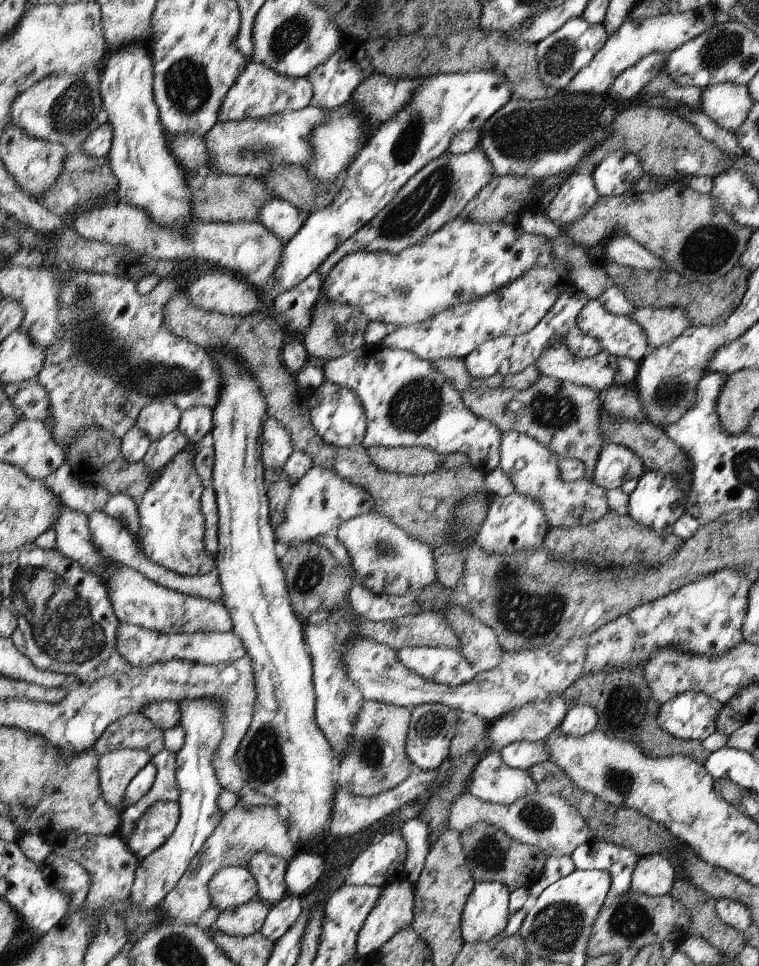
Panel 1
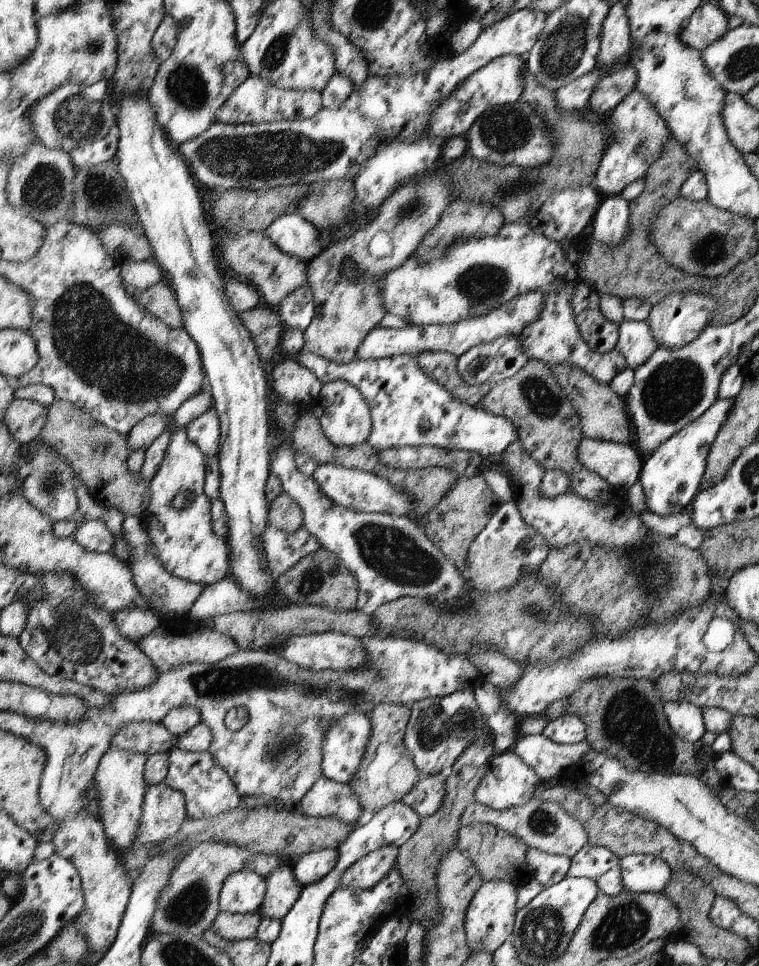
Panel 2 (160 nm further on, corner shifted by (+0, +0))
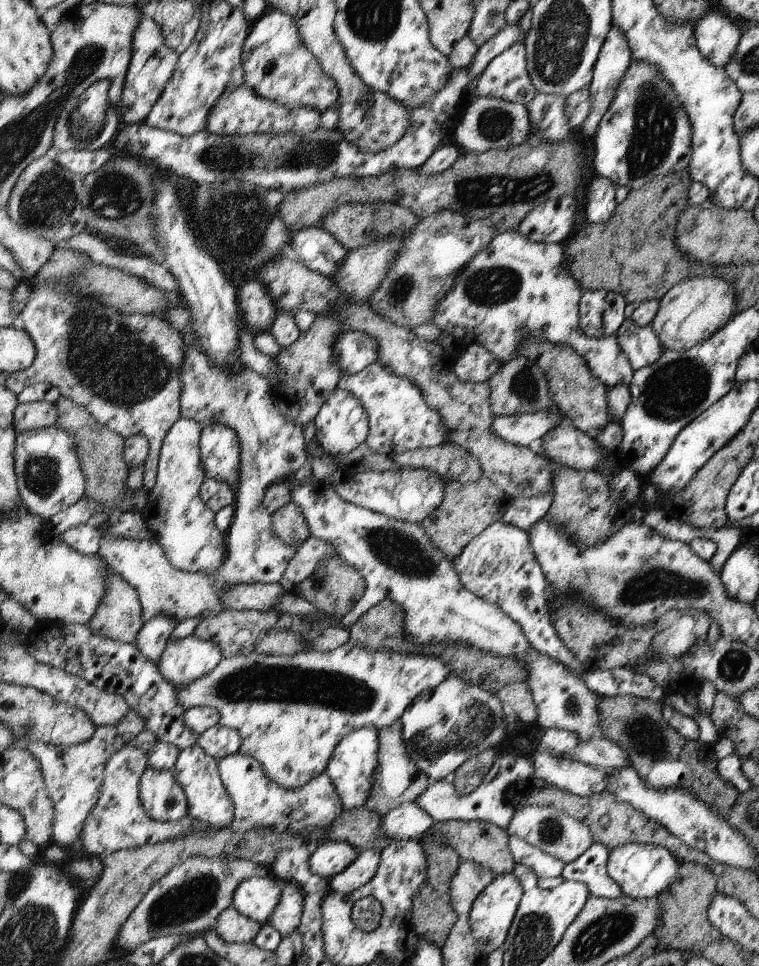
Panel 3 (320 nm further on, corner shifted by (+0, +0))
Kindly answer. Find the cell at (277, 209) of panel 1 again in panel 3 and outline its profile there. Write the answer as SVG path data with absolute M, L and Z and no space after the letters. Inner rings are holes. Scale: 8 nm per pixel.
M310 227L291 235L289 255L327 277L335 276L349 253L347 247L324 228Z

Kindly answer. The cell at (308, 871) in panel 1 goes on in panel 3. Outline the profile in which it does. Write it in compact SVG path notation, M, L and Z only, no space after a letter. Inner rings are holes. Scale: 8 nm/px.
M330 840L314 848L309 860L310 868L314 874L331 879L350 866L358 854L351 843Z

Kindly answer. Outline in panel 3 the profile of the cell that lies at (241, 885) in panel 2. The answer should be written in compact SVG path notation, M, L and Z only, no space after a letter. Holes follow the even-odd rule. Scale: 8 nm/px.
M268 875L243 880L243 884L235 890L233 903L236 910L260 924L270 922L272 913L279 906L285 883L276 876L269 878Z

